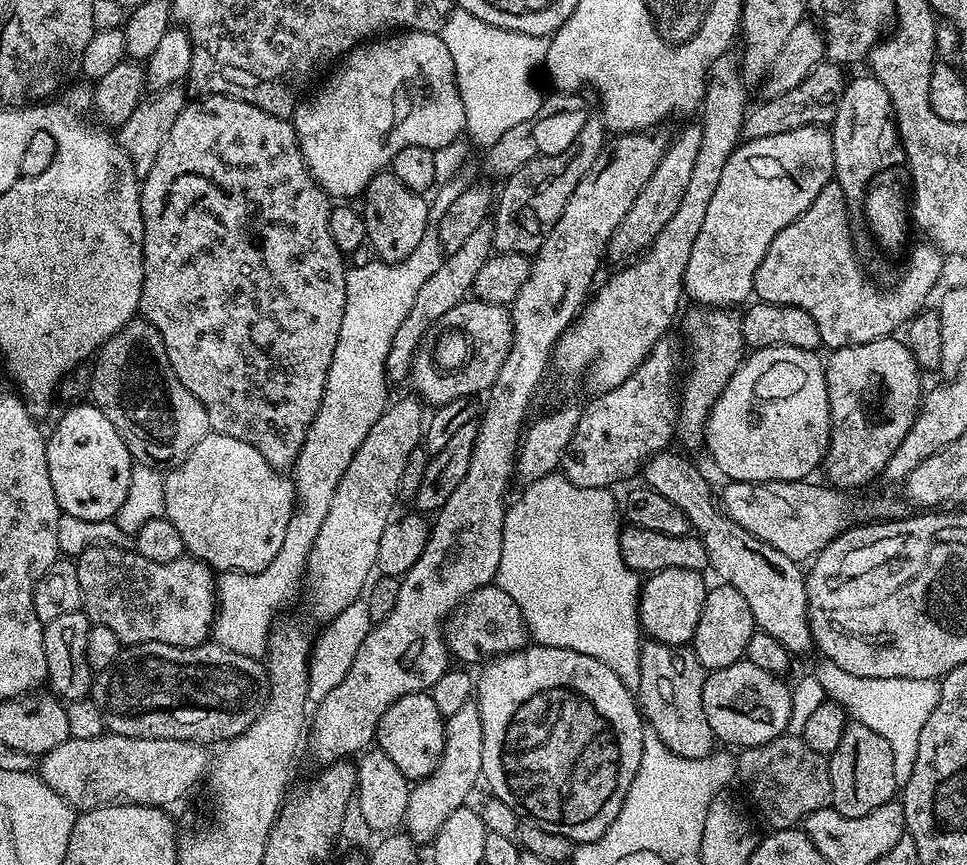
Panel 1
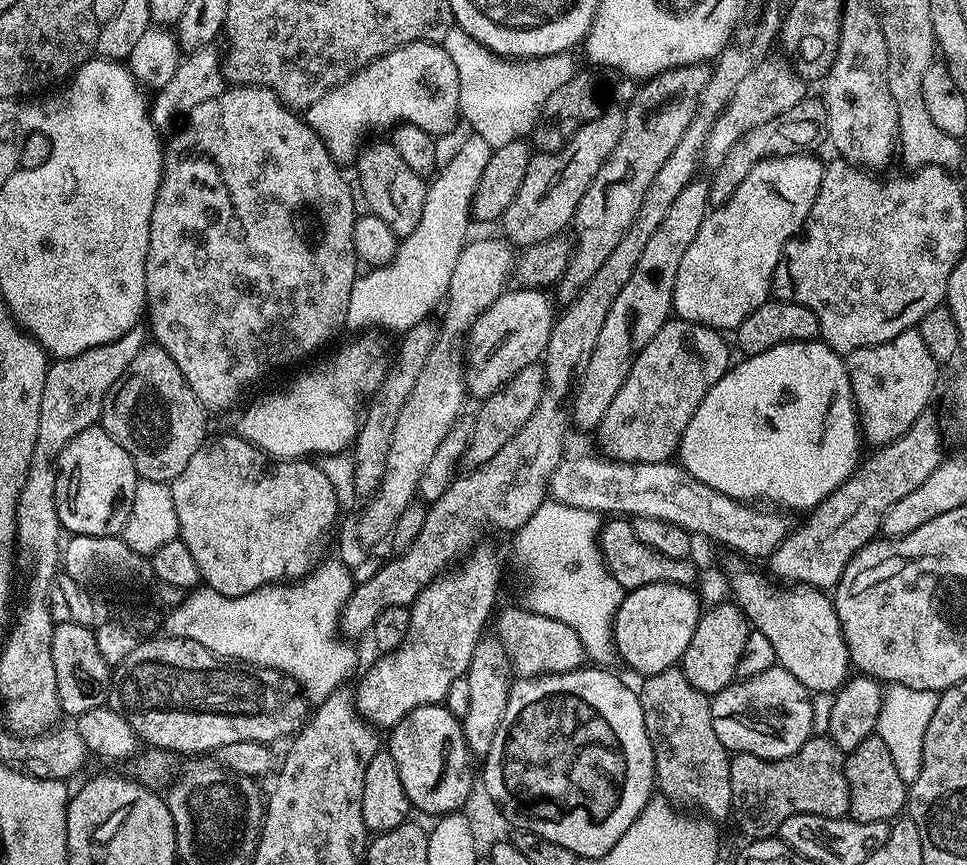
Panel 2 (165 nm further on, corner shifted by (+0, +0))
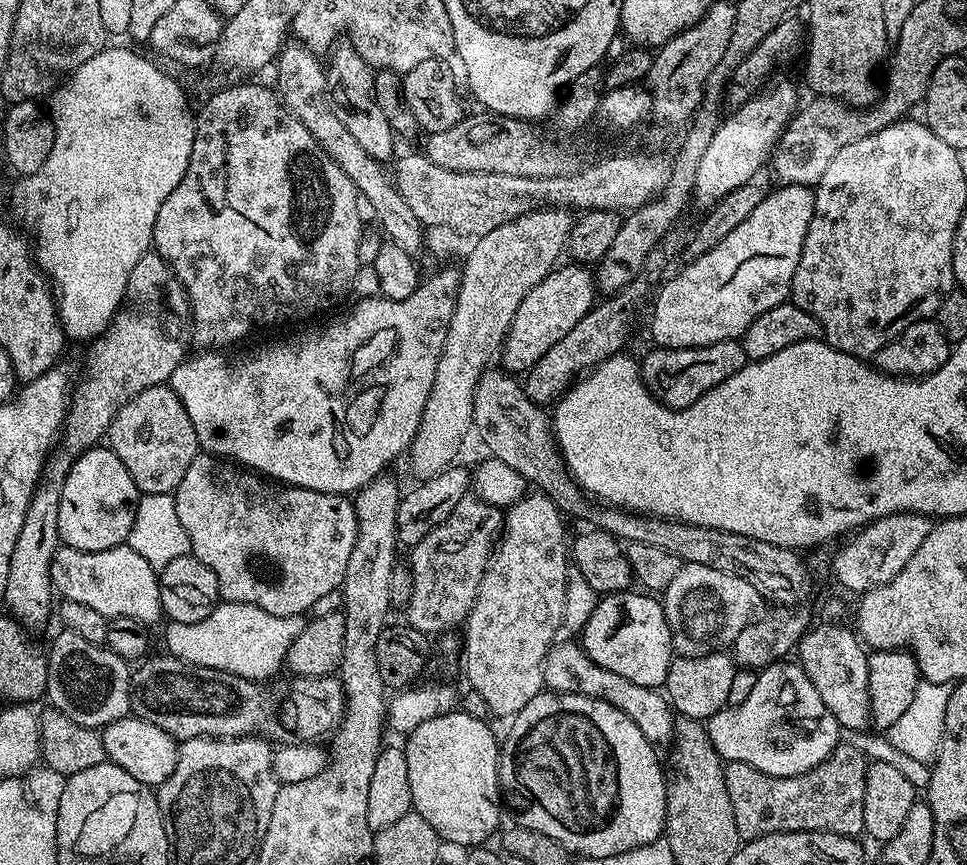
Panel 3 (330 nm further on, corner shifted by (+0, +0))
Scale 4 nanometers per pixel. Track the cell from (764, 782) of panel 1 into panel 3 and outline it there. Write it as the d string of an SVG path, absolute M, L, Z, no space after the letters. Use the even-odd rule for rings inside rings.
M841 742L818 766L793 776L771 776L746 762L727 761L723 765L726 794L730 794L730 806L734 810L734 822L738 826L741 841L753 840L775 832L829 832L843 836L859 837L864 832L862 822L862 798L866 798L866 770L869 761L852 744Z

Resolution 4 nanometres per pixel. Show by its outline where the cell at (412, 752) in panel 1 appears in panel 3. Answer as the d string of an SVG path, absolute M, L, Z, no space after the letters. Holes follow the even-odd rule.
M453 710L430 718L422 722L413 732L407 733L406 742L402 747L406 754L406 766L410 770L410 794L412 795L412 806L415 812L430 826L434 826L436 833L440 835L441 841L452 844L468 844L467 846L480 846L484 840L500 824L500 804L502 808L502 797L500 795L500 744L498 736L492 733L487 719L479 720L463 710Z

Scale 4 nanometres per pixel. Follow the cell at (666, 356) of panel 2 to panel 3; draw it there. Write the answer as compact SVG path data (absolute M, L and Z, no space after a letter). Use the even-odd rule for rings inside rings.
M739 339L714 342L710 346L702 346L701 348L656 346L653 349L653 352L646 353L644 360L642 359L640 375L644 377L644 384L653 396L657 396L666 407L677 410L688 408L694 402L698 402L698 398L702 398L702 394L706 394L711 388L718 386L726 378L730 378L730 374L742 370L750 363L748 355L744 352L744 345Z

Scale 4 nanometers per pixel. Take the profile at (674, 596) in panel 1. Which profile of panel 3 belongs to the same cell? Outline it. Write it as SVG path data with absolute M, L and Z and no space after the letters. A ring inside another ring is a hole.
M640 590L614 592L597 599L594 614L584 623L582 643L586 654L606 670L630 678L638 686L659 689L674 659L672 631L663 603Z

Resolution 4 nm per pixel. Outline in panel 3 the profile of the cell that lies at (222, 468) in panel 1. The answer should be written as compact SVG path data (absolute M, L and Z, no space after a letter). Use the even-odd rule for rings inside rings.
M205 451L190 462L174 495L178 519L190 538L191 555L214 570L225 601L253 604L275 616L304 616L307 608L343 585L346 562L350 562L350 550L354 550L354 538L358 538L356 505L347 495L293 488Z

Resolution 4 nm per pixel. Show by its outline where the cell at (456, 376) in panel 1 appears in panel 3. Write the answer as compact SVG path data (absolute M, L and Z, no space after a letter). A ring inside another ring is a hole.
M568 262L568 265L557 267L549 272L526 298L522 298L522 306L514 314L514 322L508 328L508 335L498 352L498 360L502 363L503 371L509 374L524 374L528 369L535 366L554 346L554 342L562 342L578 322L590 311L594 301L597 299L598 289L593 273L587 267L575 262Z

